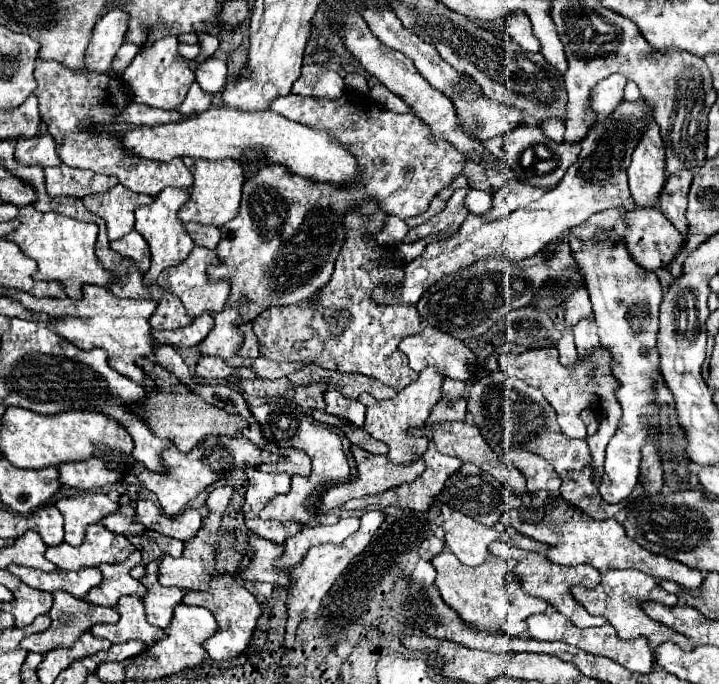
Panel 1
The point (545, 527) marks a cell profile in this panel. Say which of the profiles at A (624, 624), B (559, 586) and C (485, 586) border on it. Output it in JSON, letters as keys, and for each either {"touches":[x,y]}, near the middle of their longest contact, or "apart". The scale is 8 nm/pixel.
{"A":{"touches":[632,569]},"B":{"touches":[551,560]},"C":"apart"}

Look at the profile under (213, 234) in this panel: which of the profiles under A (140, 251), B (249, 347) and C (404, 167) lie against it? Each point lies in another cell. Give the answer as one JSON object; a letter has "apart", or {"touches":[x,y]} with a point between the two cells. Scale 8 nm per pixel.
{"A":"apart","B":"apart","C":{"touches":[220,238]}}

